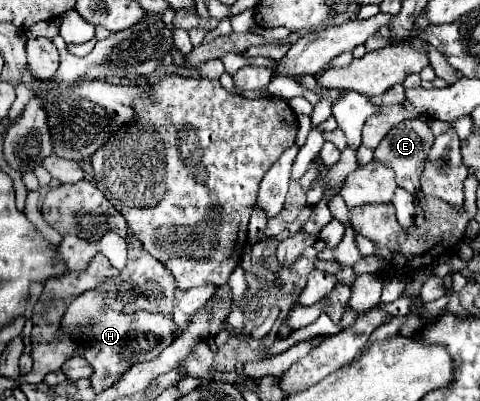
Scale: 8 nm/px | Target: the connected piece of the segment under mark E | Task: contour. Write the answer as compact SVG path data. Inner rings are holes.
M406 120L398 126L394 126L378 144L374 150L374 158L382 160L384 164L390 164L390 168L396 172L398 186L406 188L408 192L416 194L420 190L420 174L422 174L422 162L426 160L426 152L430 150L430 144L434 142L434 134L430 126L424 120Z

